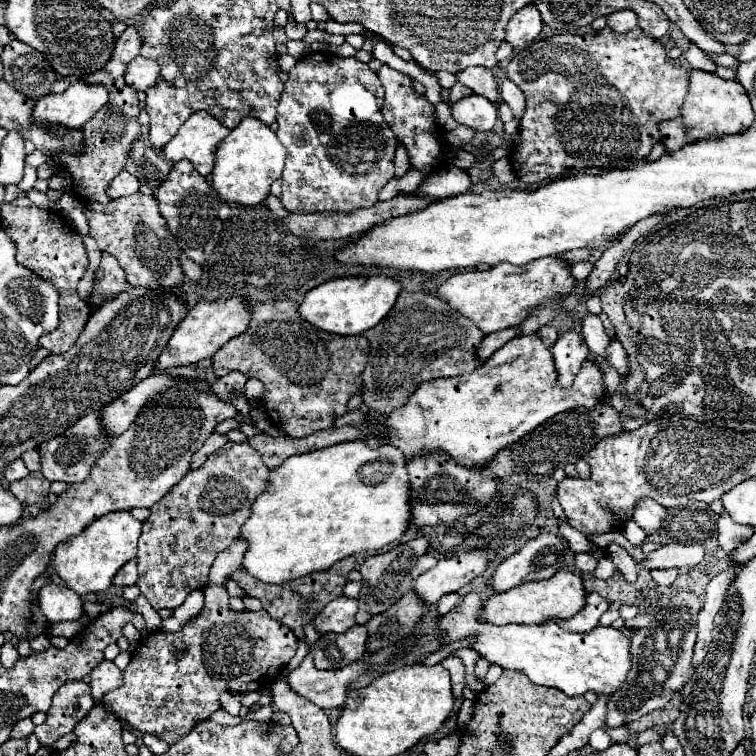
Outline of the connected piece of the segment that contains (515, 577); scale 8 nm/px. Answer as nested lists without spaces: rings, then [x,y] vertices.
[[[549,532],[529,540],[521,552],[503,560],[491,576],[491,588],[495,592],[511,590],[513,586],[547,580],[559,572],[565,564],[565,544]]]

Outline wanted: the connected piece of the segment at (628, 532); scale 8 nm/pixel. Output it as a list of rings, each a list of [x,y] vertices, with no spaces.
[[[631,518],[631,520],[627,520],[627,522],[623,524],[623,536],[625,536],[633,546],[643,544],[643,540],[645,540],[643,530],[633,522],[633,518]]]

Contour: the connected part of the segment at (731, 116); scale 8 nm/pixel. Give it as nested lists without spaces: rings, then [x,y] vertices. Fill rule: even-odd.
[[[691,70],[689,72],[689,92],[683,102],[683,114],[675,120],[661,122],[661,138],[667,150],[679,150],[685,144],[693,144],[703,138],[719,138],[723,134],[737,134],[755,122],[755,114],[745,94],[745,88],[737,80],[723,80],[717,74]]]

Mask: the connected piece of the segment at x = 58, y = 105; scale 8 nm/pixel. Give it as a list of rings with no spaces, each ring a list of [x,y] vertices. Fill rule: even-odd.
[[[73,82],[63,94],[47,94],[37,100],[33,118],[37,122],[55,122],[69,128],[81,128],[105,104],[109,92],[105,86]]]

